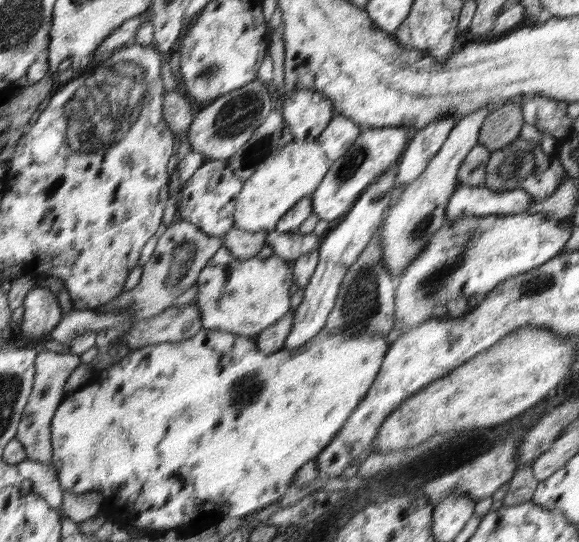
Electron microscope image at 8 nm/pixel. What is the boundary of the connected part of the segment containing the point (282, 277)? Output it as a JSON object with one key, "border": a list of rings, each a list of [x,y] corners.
{"border":[[[221,248],[205,269],[201,270],[201,275],[196,280],[197,296],[193,304],[201,311],[202,328],[217,329],[250,338],[258,336],[267,327],[273,327],[275,323],[285,318],[289,312],[289,298],[291,298],[289,288],[293,284],[293,279],[291,268],[281,256],[272,255],[269,258],[260,259],[256,255],[248,260],[239,260],[230,252],[230,249]]]}

